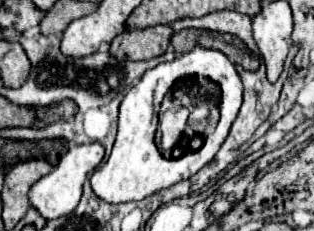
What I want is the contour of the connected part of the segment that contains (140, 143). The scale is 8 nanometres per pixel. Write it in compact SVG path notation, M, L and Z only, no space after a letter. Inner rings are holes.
M194 47L190 53L176 57L174 61L168 63L160 63L154 69L148 69L140 83L134 85L124 101L120 103L120 121L118 121L118 137L112 149L112 155L108 157L106 163L102 163L90 177L92 189L94 193L108 201L108 203L128 203L128 201L140 201L164 187L172 187L178 181L190 179L194 173L198 173L206 163L210 163L216 155L216 151L220 149L220 145L226 141L230 125L234 123L238 109L242 103L242 81L240 75L236 71L236 67L232 65L232 61L214 49L204 49L204 47ZM190 79L190 83L194 85L204 85L202 89L202 97L208 97L212 101L218 101L214 105L218 105L220 111L220 119L218 125L214 129L214 133L208 133L202 139L202 147L194 153L182 153L182 157L178 159L166 159L162 157L162 153L158 151L156 143L154 143L154 133L156 133L156 119L154 119L154 111L152 111L152 103L158 95L158 99L168 91L168 87L172 87L172 83Z

